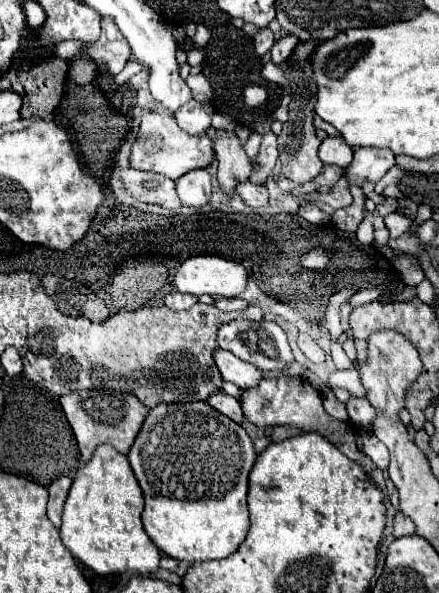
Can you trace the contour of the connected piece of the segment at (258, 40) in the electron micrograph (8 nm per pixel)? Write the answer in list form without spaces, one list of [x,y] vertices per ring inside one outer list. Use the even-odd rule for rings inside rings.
[[[269,27],[259,29],[259,31],[255,33],[255,37],[253,37],[255,53],[257,53],[259,57],[261,57],[261,55],[265,55],[265,53],[273,47],[273,43],[275,43],[275,35],[273,35],[273,31],[271,31]]]

